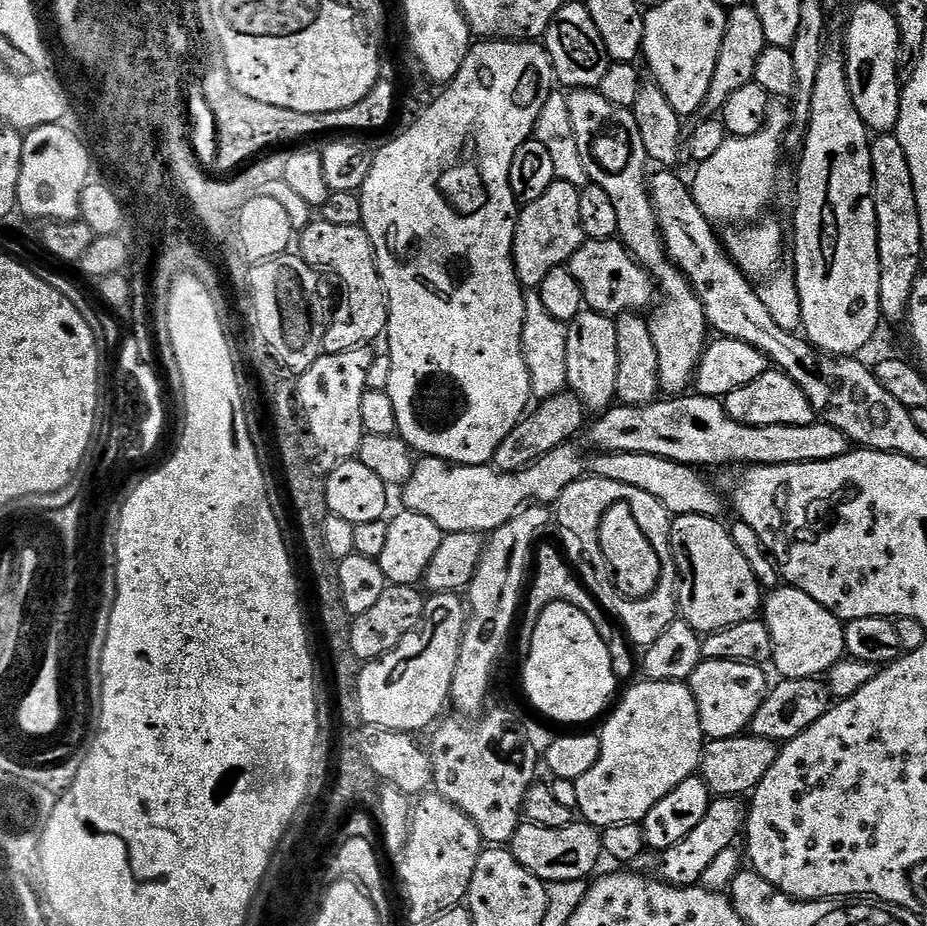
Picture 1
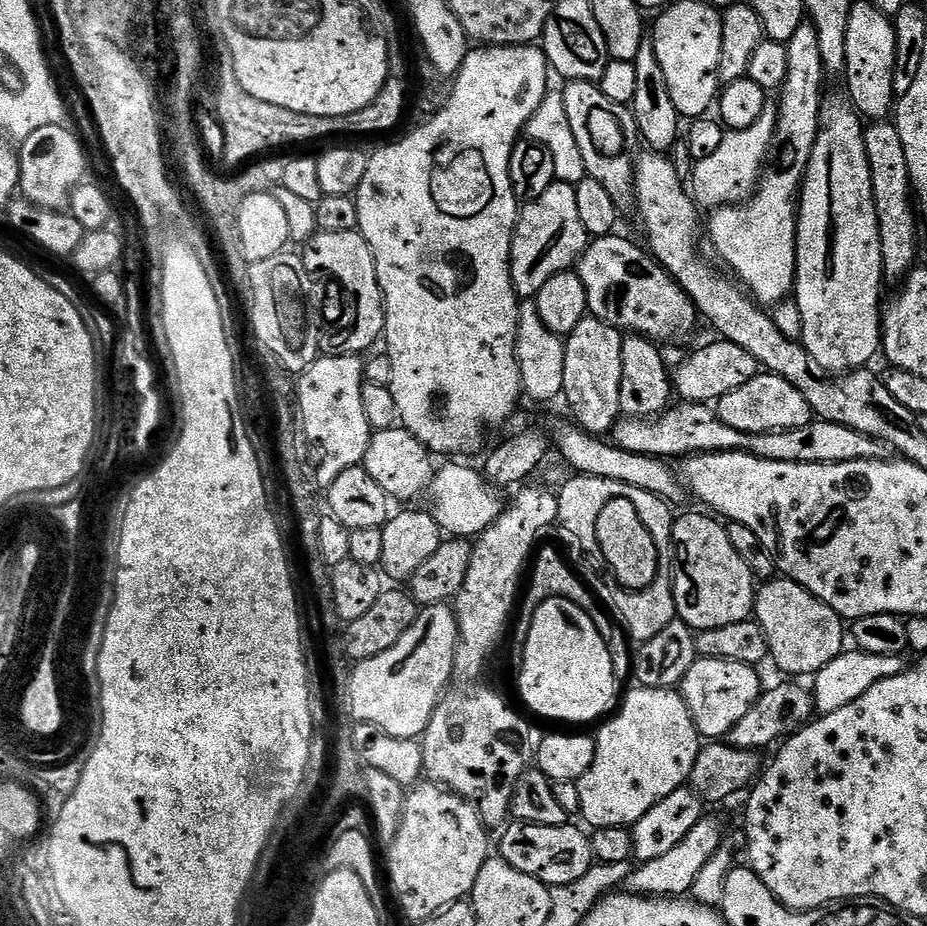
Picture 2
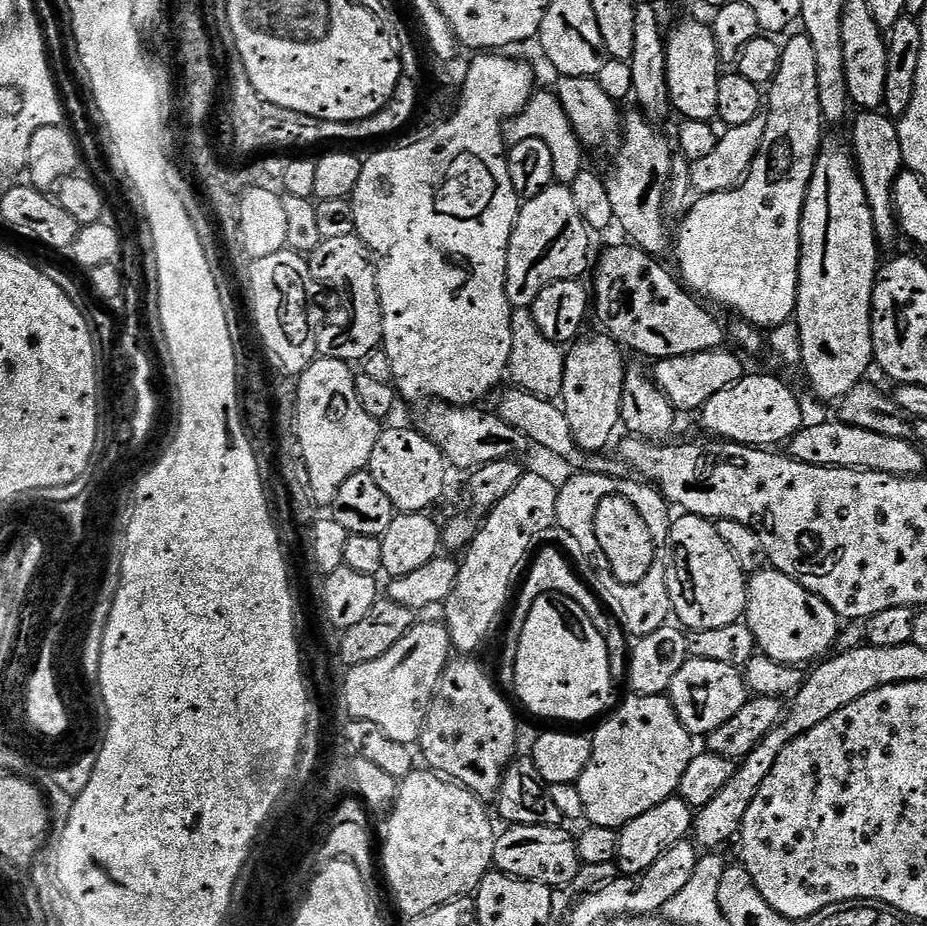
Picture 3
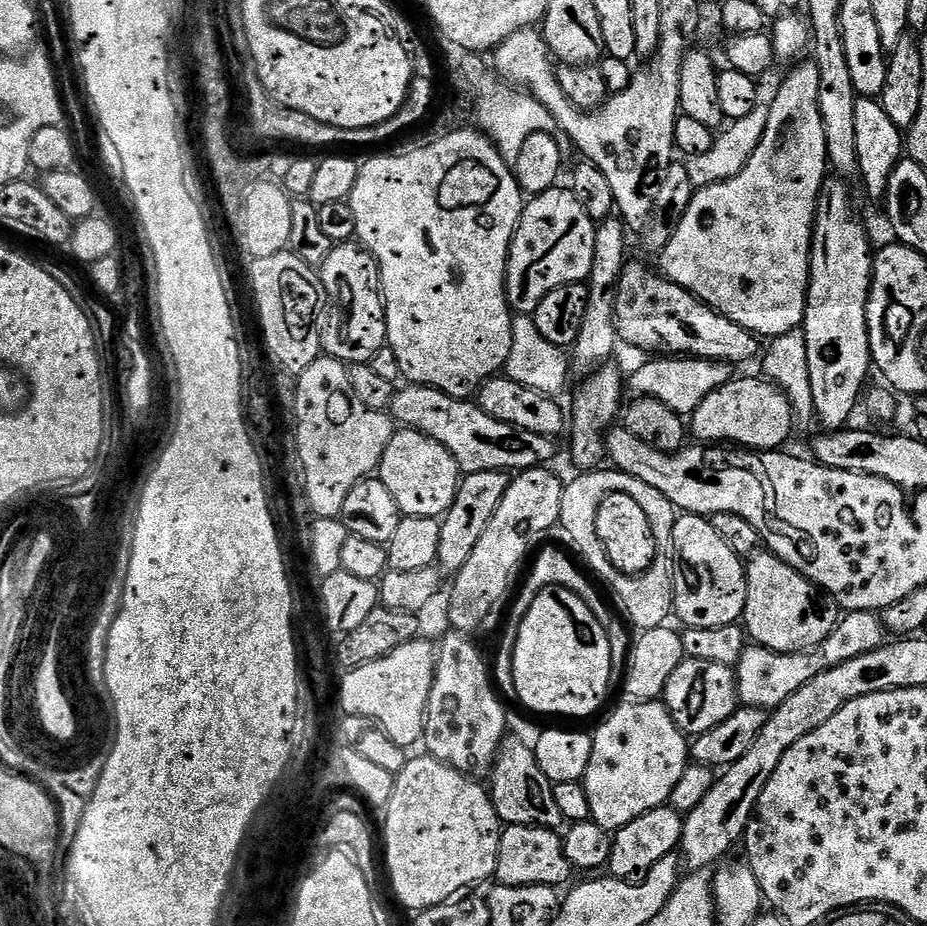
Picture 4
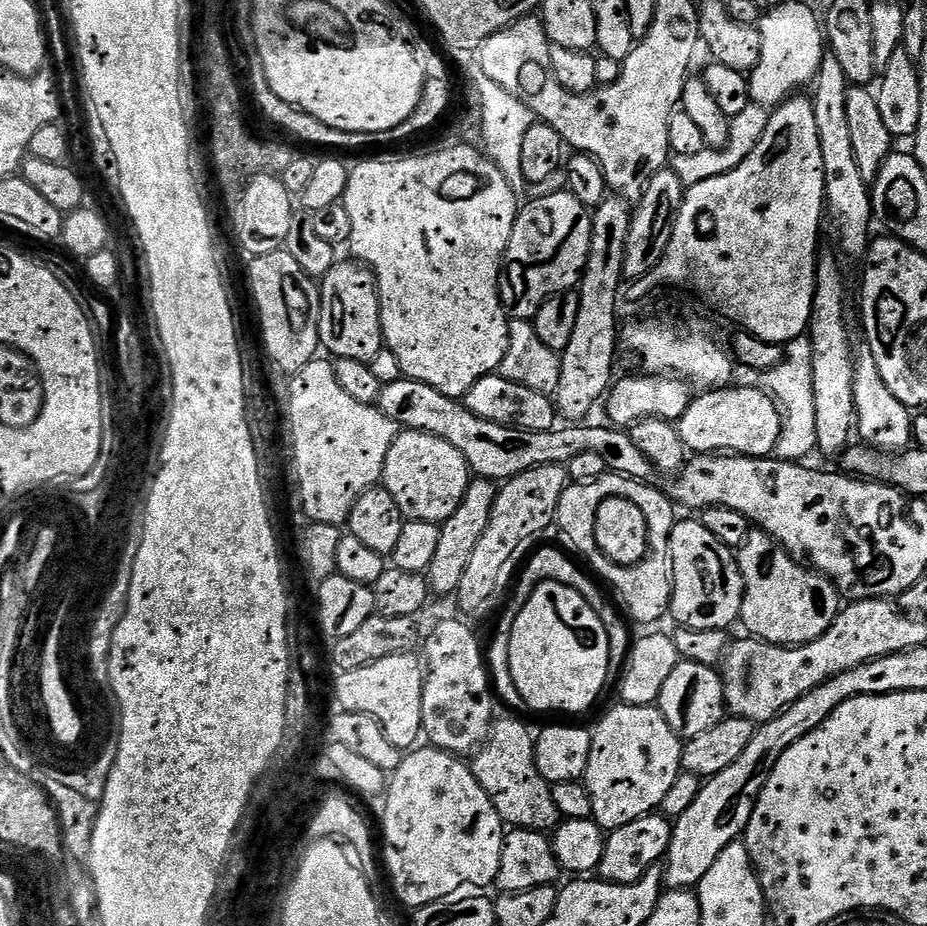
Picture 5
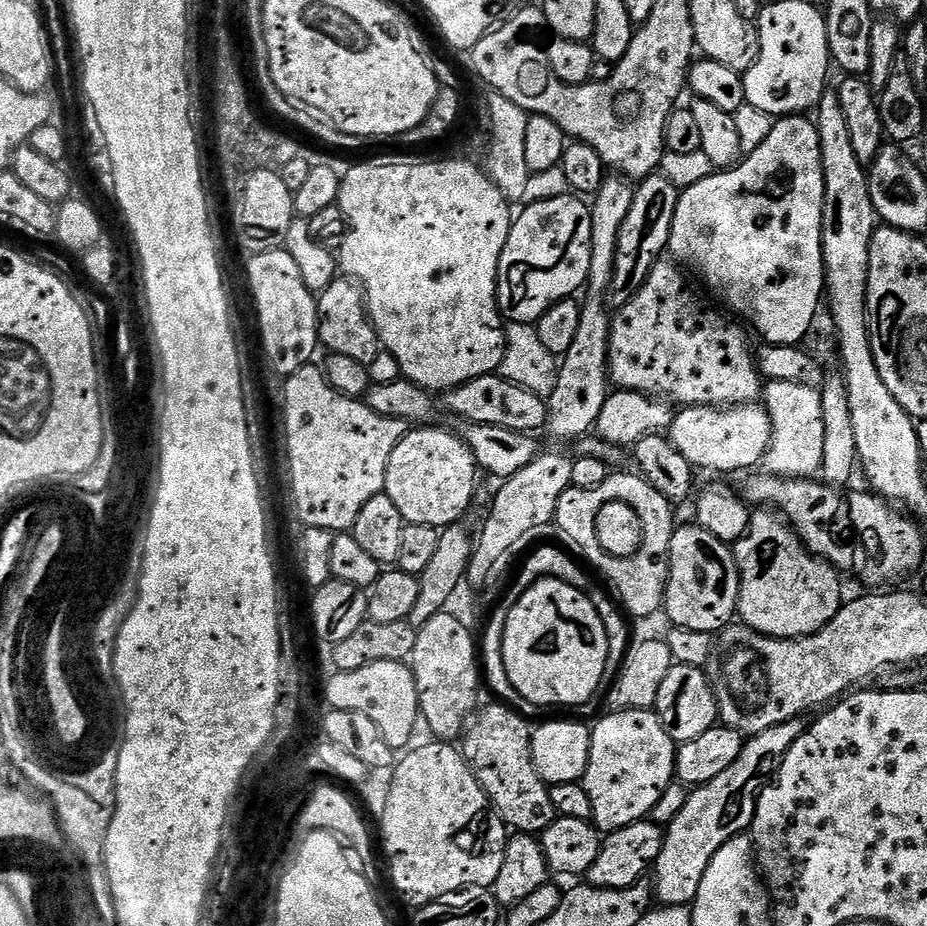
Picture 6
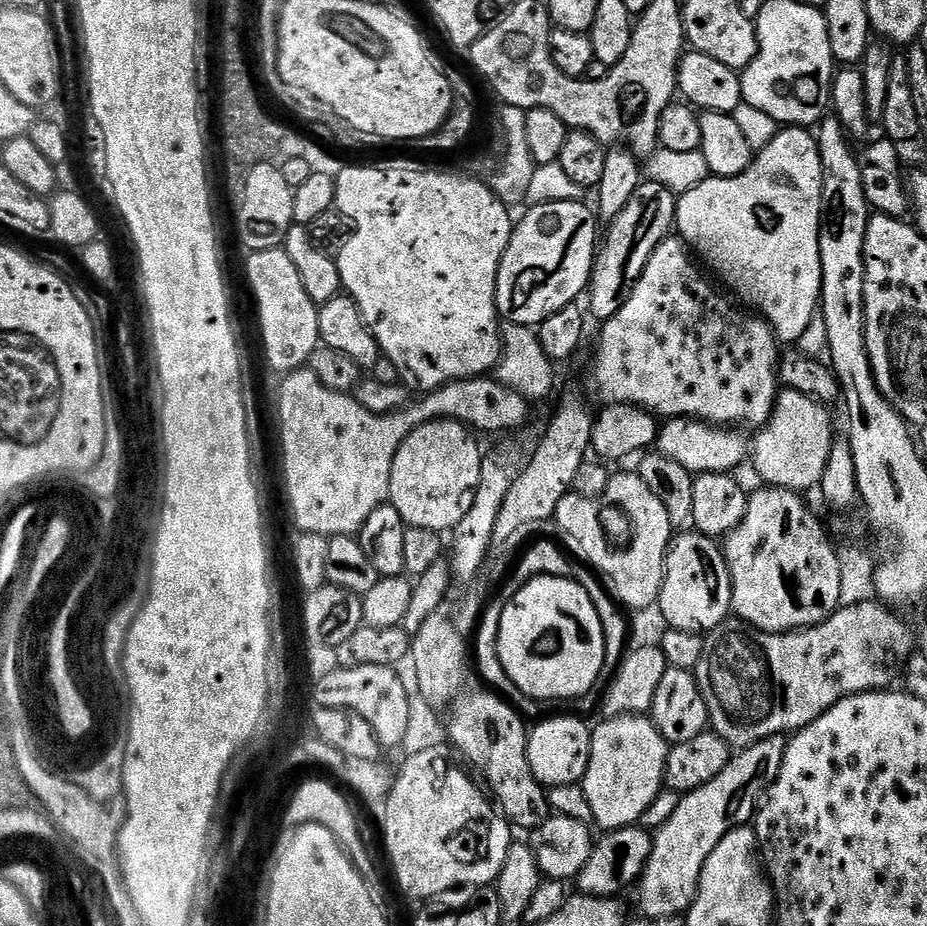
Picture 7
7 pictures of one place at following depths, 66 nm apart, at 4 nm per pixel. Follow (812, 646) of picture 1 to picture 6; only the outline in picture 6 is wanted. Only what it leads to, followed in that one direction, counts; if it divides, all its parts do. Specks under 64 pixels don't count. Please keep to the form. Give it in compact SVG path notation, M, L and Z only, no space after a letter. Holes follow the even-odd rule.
M756 510L752 513L752 525L746 530L746 534L734 545L734 555L736 558L736 569L740 571L740 599L738 601L738 616L747 627L753 628L763 636L779 636L781 640L796 640L799 636L813 636L815 632L821 632L825 626L838 614L842 606L840 600L840 580L837 569L833 568L827 560L820 559L819 556L809 552L804 541L796 534L795 528L788 523L787 519L776 510Z

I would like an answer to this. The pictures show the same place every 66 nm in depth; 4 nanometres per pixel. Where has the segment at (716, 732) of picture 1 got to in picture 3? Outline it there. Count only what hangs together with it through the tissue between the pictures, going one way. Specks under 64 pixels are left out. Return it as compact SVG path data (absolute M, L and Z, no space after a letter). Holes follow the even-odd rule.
M691 658L684 663L682 670L678 670L674 682L668 687L667 695L684 729L696 738L707 738L714 730L718 730L718 726L730 722L730 718L734 718L734 714L738 714L738 710L742 710L750 698L741 669L726 666L726 662Z

